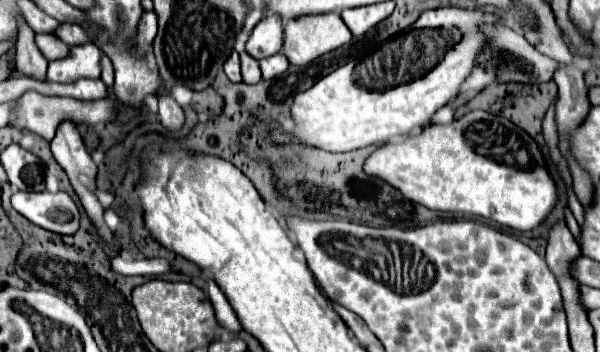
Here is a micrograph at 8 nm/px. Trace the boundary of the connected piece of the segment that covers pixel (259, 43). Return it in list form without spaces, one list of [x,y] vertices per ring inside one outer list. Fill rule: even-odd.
[[[277,16],[263,18],[251,32],[245,50],[251,54],[255,60],[273,56],[281,50],[283,46],[283,24]]]

